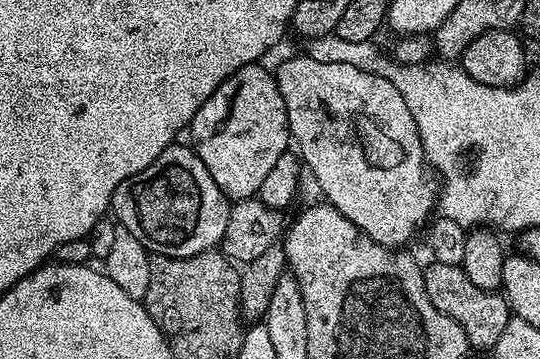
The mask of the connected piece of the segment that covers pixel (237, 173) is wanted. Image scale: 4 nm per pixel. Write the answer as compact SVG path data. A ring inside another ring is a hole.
M261 63L244 65L223 79L217 90L198 107L191 126L192 149L197 152L199 159L203 159L203 167L207 167L219 191L223 191L223 195L233 203L256 198L263 187L263 179L267 179L279 155L286 153L291 145L283 95L279 95L276 76L270 70L268 73L263 66Z

